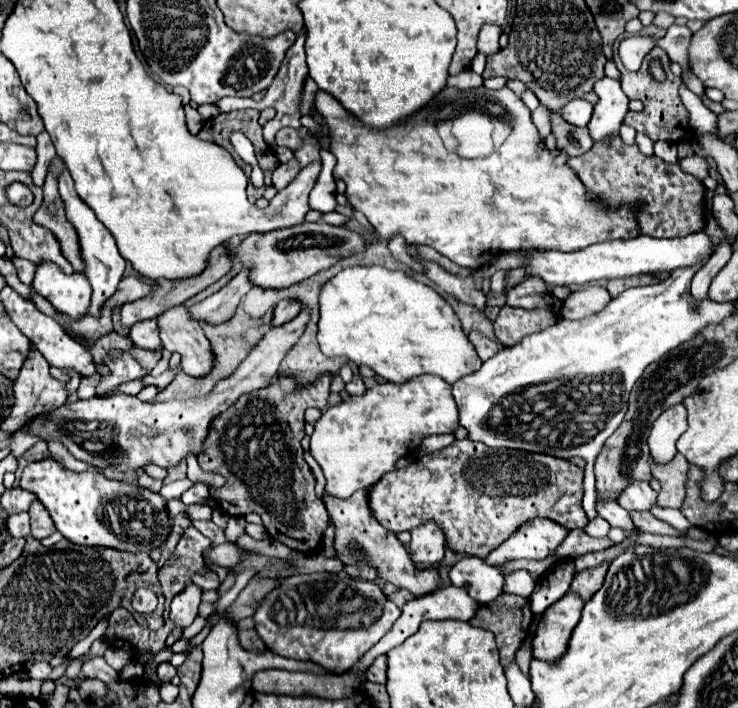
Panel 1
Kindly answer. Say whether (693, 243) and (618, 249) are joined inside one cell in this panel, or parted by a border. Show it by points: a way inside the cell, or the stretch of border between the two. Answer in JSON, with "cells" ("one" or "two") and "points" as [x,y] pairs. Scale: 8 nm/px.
{"cells":"one","points":[[657,253]]}

